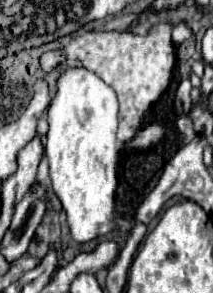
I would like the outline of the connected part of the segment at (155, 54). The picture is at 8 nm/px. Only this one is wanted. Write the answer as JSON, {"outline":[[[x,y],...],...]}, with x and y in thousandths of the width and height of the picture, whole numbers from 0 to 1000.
{"outline":[[[756,78],[709,99],[690,126],[653,126],[606,106],[512,106],[512,113],[390,113],[333,133],[315,154],[211,174],[183,195],[183,222],[211,249],[296,222],[296,201],[352,201],[380,229],[437,242],[512,297],[540,304],[559,338],[559,447],[549,474],[568,488],[606,481],[671,420],[681,379],[765,324],[793,297],[803,242],[822,222],[822,154],[803,140],[803,85]]]}

